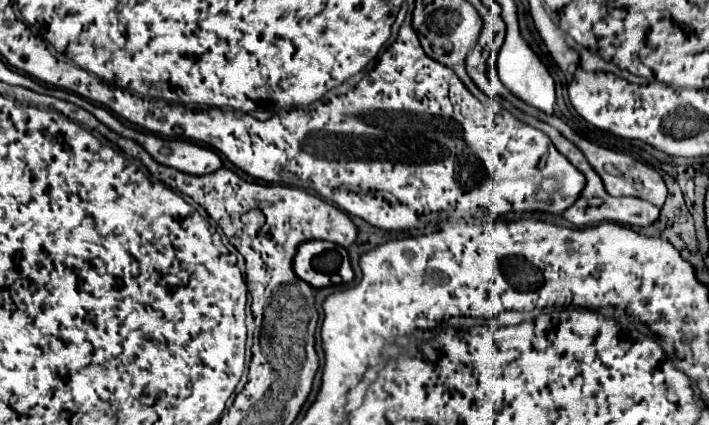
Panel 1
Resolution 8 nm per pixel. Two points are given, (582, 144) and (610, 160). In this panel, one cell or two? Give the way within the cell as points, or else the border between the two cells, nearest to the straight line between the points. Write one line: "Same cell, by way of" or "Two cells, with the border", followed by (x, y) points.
Same cell, by way of (596, 154)

